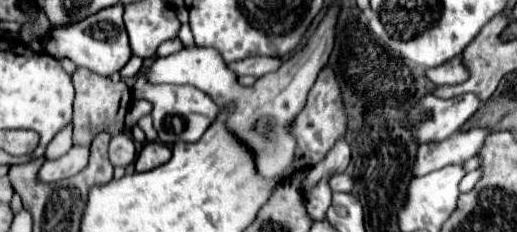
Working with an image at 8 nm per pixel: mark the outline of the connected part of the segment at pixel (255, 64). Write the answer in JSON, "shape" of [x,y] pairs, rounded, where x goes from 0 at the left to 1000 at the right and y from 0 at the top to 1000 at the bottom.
{"shape":[[[491,237],[491,246],[480,246],[472,263],[449,272],[445,297],[456,323],[491,323],[499,341],[499,332],[511,332],[518,315],[538,306],[542,280],[545,280],[545,263],[534,254],[534,246],[503,246],[503,237]]]}

